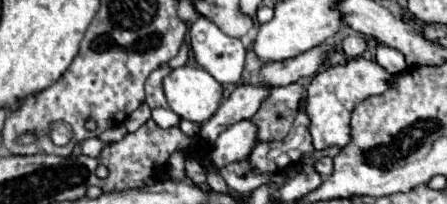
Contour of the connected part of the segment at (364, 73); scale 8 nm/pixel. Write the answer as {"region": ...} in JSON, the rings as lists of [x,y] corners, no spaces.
{"region":[[[354,57],[344,65],[334,65],[326,71],[320,71],[306,89],[306,115],[310,117],[310,135],[316,151],[326,147],[344,147],[350,143],[350,113],[366,97],[384,93],[396,75],[390,75],[376,61],[364,57]]]}

